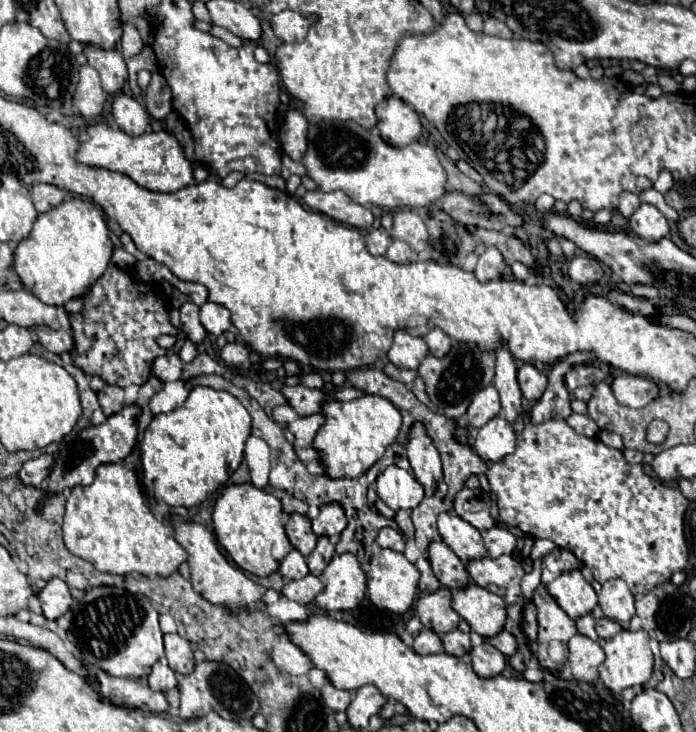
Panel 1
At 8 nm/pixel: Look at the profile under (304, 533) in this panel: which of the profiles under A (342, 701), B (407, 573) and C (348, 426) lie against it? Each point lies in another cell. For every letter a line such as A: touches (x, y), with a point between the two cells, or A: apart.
A: apart
B: apart
C: apart

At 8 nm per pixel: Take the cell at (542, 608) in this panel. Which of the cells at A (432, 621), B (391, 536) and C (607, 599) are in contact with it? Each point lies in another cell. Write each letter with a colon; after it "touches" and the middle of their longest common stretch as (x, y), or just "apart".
A: apart
B: apart
C: apart

